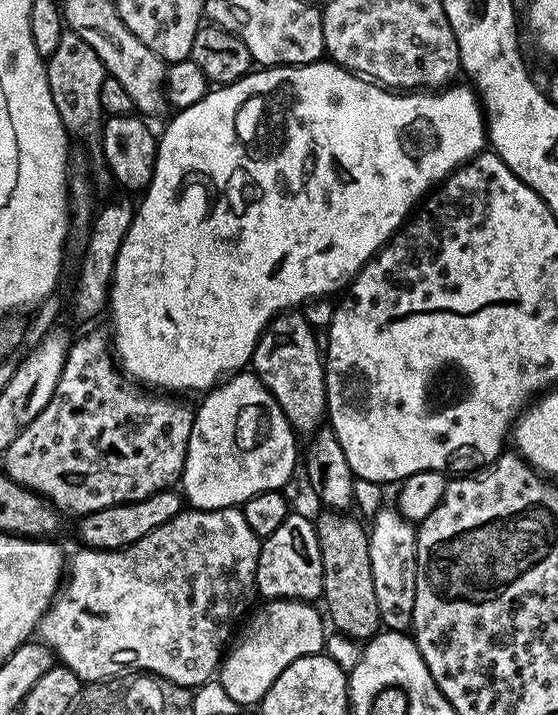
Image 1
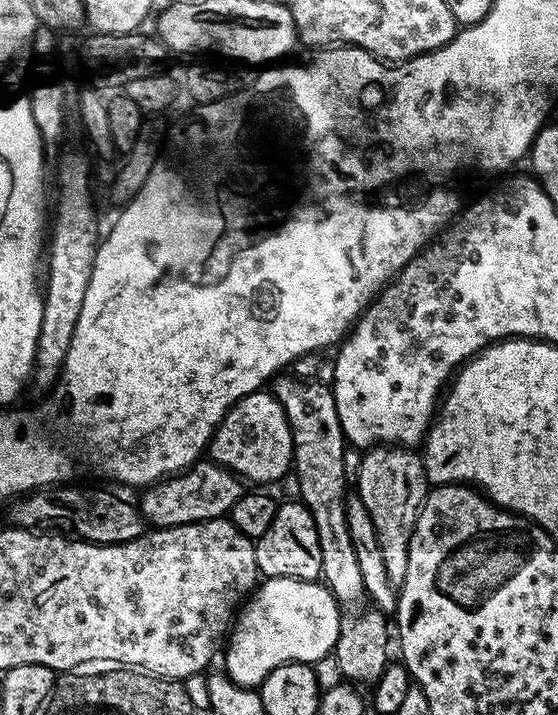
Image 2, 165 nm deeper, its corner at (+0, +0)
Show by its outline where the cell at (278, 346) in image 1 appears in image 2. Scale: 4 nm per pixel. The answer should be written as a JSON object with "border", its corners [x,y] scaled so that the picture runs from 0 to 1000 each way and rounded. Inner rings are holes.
{"border":[[[502,523],[486,533],[484,547],[516,586],[523,603],[523,646],[530,677],[538,681],[536,698],[556,713],[563,724],[563,736],[570,747],[570,765],[577,768],[577,797],[573,799],[579,815],[595,828],[608,849],[616,853],[638,853],[654,843],[656,829],[649,814],[649,796],[642,793],[642,779],[634,775],[634,758],[627,758],[627,740],[622,736],[620,690],[616,681],[625,681],[627,666],[616,662],[616,627],[620,617],[616,603],[606,590],[602,558],[593,541],[586,536],[573,537],[565,530],[538,531],[523,523]]]}

